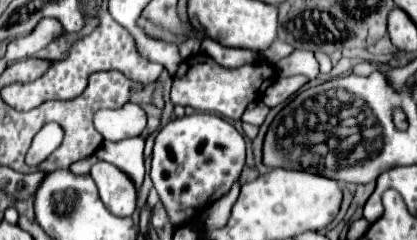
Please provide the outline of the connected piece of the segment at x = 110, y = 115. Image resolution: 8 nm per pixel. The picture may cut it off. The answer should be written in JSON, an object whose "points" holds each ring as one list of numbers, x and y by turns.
{"points":[[126,102,118,110,102,108,94,114,94,128,110,142,140,136,146,128,146,112,132,102]]}

